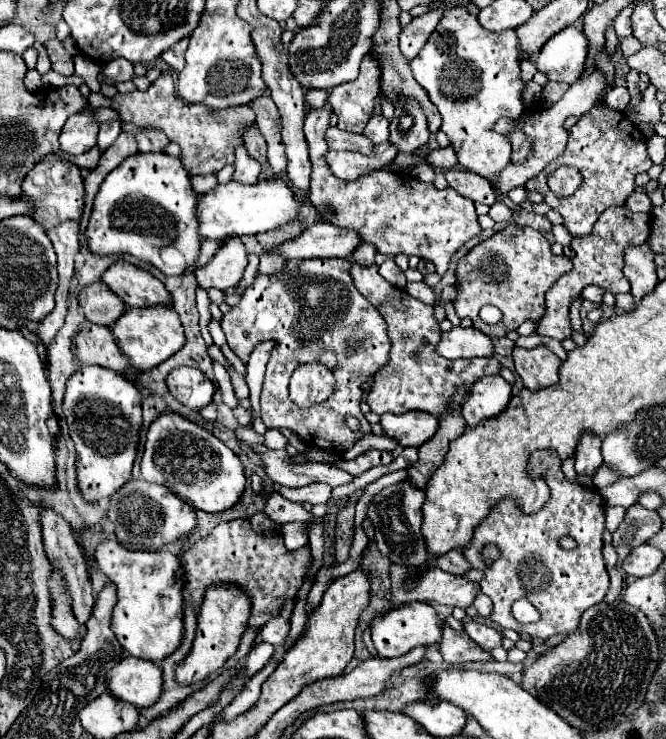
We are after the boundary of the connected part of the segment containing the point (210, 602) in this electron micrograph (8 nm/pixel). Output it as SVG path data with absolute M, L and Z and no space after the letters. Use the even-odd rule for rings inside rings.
M216 583L216 585L206 587L204 601L198 611L198 631L196 631L192 651L176 669L176 679L182 685L198 683L204 677L208 677L210 673L216 673L236 653L236 647L238 647L242 633L246 631L246 625L248 625L250 605L252 605L250 599L244 597L242 589L236 585Z

